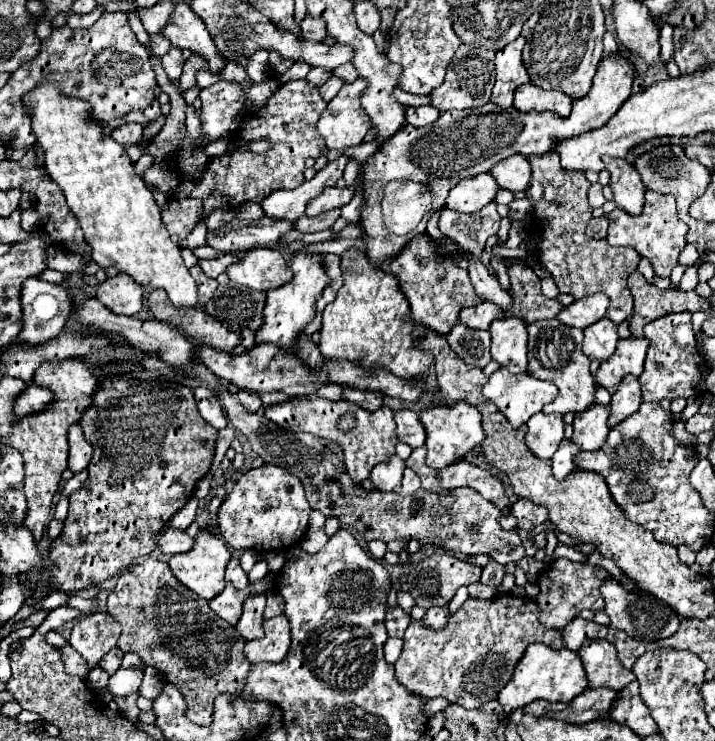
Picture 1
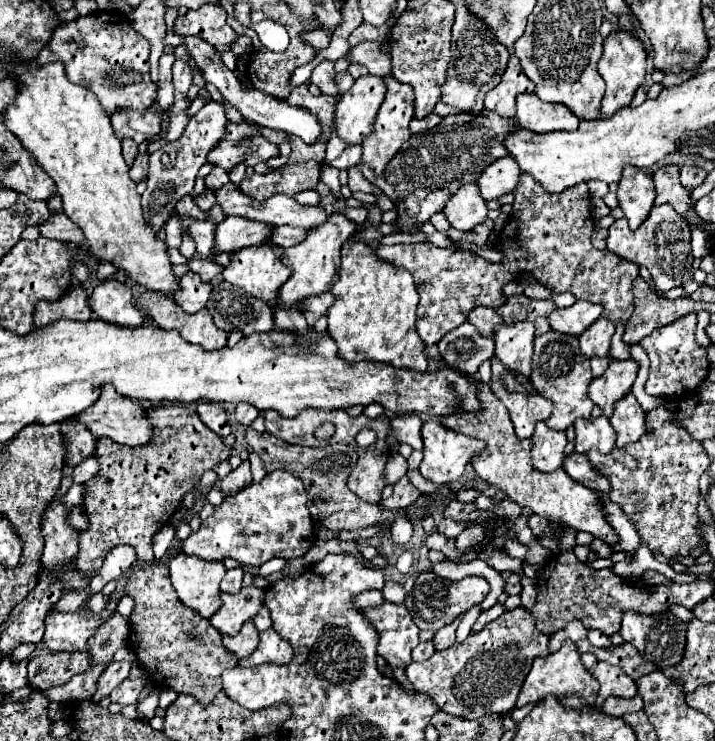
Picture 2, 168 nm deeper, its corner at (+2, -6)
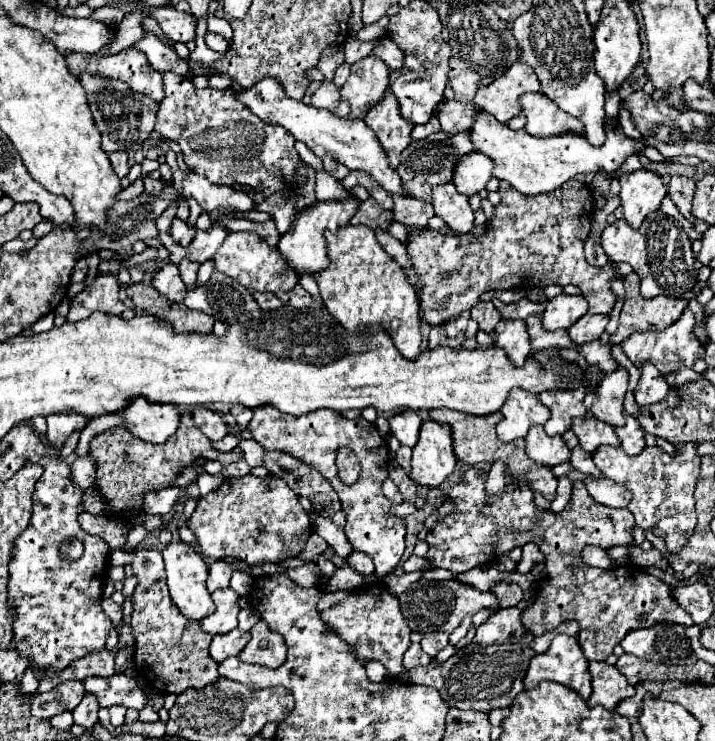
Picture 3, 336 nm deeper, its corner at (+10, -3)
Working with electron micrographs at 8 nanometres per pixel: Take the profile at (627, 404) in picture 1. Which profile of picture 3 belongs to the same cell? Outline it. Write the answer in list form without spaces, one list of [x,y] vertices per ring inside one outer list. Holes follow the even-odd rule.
[[[626,414],[626,426],[614,428],[614,430],[616,430],[618,438],[622,440],[622,450],[628,456],[638,456],[646,448],[646,440],[644,440],[644,434],[640,430],[640,424],[630,414]]]

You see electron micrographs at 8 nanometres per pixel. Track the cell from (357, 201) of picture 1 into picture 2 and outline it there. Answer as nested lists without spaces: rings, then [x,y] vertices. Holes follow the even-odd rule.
[[[392,75],[384,77],[384,85],[386,85],[386,97],[384,97],[384,103],[380,105],[380,109],[378,109],[372,135],[362,143],[364,153],[362,153],[362,161],[360,161],[364,165],[368,165],[378,177],[384,175],[386,163],[396,155],[396,151],[400,149],[400,145],[404,141],[408,141],[408,137],[410,137],[408,123],[414,117],[414,109],[412,109],[412,85],[400,83]]]

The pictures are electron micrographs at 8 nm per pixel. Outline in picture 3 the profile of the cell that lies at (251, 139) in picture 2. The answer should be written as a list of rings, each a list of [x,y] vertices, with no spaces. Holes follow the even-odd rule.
[[[166,72],[164,74],[164,92],[166,92],[166,96],[158,110],[156,132],[168,140],[174,140],[180,146],[184,164],[192,172],[206,176],[212,184],[218,184],[218,186],[234,186],[234,184],[252,186],[256,192],[264,194],[266,198],[272,196],[274,192],[290,190],[296,184],[296,168],[302,164],[302,160],[294,148],[296,138],[292,138],[292,134],[278,124],[260,122],[260,118],[256,114],[252,114],[248,110],[248,106],[244,106],[236,98],[234,90],[214,90],[214,88],[198,90],[198,88],[194,88],[190,78]]]

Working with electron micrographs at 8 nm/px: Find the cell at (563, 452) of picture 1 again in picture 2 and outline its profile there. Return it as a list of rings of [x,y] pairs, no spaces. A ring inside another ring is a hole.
[[[570,453],[570,455],[566,455],[566,457],[564,457],[564,463],[562,463],[562,469],[564,469],[574,481],[582,483],[584,487],[596,489],[596,491],[602,491],[604,495],[608,495],[608,491],[610,491],[608,479],[594,473],[594,469],[590,467],[586,455],[580,455],[580,453]]]

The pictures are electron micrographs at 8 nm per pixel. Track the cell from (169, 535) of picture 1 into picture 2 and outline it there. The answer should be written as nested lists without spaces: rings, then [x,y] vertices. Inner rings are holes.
[[[278,469],[278,471],[268,473],[260,483],[250,483],[248,487],[238,491],[236,495],[226,497],[222,501],[222,505],[216,507],[214,513],[206,521],[202,521],[200,531],[192,533],[188,539],[182,541],[180,553],[196,555],[196,557],[208,559],[208,561],[222,561],[226,557],[232,557],[242,565],[260,567],[264,561],[270,561],[274,557],[282,557],[288,561],[292,557],[306,555],[312,541],[314,541],[314,521],[312,521],[310,511],[306,507],[304,485],[292,473]]]

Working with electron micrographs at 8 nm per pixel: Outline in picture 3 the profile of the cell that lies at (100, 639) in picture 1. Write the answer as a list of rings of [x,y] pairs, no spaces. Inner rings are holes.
[[[68,680],[54,686],[50,692],[38,694],[32,702],[32,716],[38,720],[50,720],[56,714],[72,712],[84,698],[84,686],[80,680]]]

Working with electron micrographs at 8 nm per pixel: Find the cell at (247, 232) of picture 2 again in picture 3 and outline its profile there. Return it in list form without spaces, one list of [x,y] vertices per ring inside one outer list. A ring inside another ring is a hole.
[[[212,226],[208,232],[196,232],[196,236],[192,238],[192,242],[190,242],[190,246],[186,246],[186,248],[182,248],[182,246],[178,246],[176,242],[172,242],[172,238],[164,232],[160,232],[160,242],[166,246],[166,250],[170,252],[170,256],[168,256],[168,262],[172,262],[172,264],[180,264],[184,258],[188,258],[188,260],[196,260],[196,262],[206,262],[206,260],[210,260],[214,254],[216,254],[216,250],[218,250],[218,246],[220,246],[220,242],[224,242],[224,238],[226,238],[226,230],[222,228],[222,226]]]

